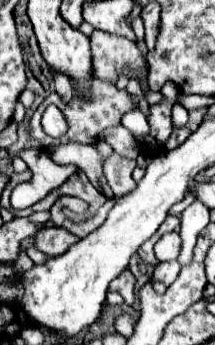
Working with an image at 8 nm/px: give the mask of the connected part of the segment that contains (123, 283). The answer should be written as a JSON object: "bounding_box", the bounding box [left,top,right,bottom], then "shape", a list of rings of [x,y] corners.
{"bounding_box":[111,270,135,306],"shape":[[[123,270],[123,274],[119,274],[111,282],[111,290],[119,292],[125,298],[127,306],[133,306],[135,304],[135,276],[131,274],[131,270]]]}

